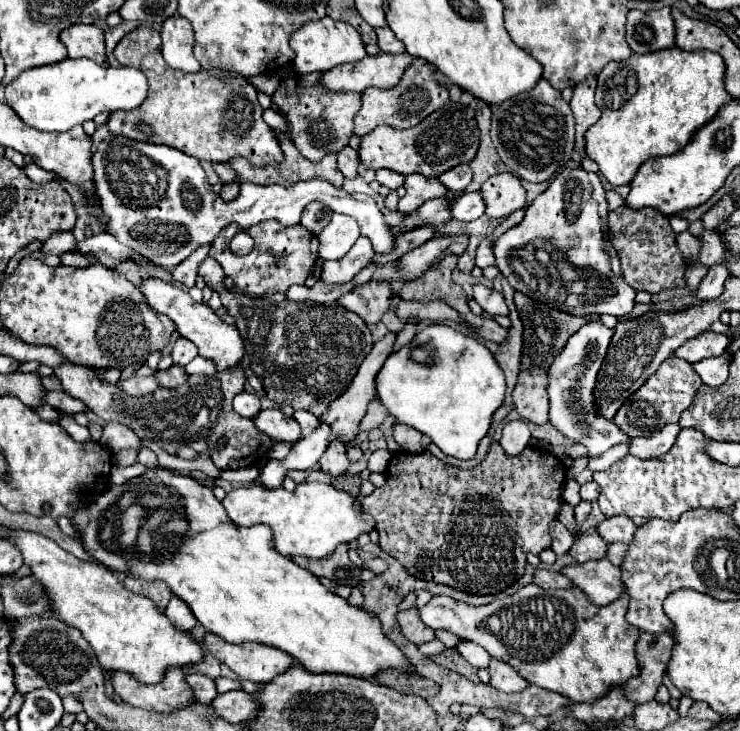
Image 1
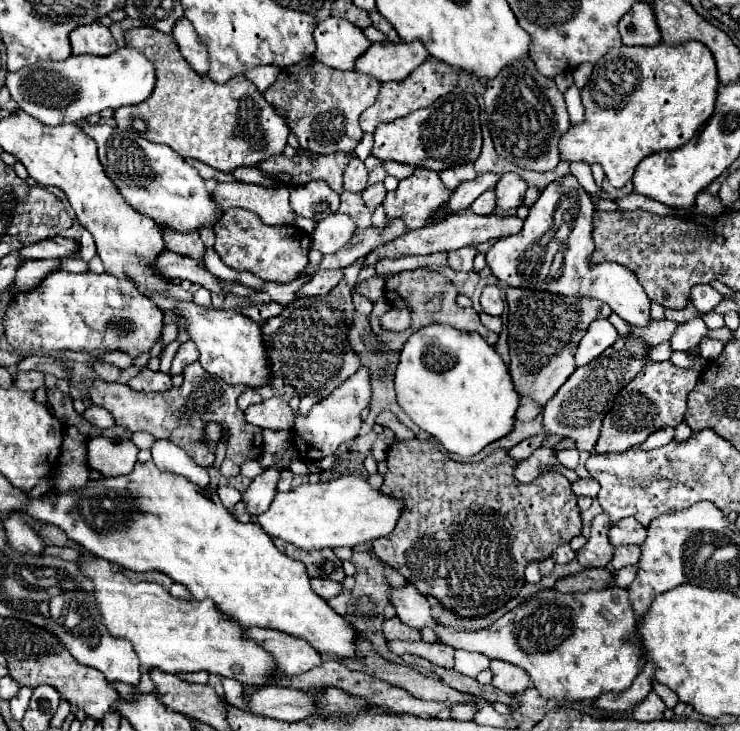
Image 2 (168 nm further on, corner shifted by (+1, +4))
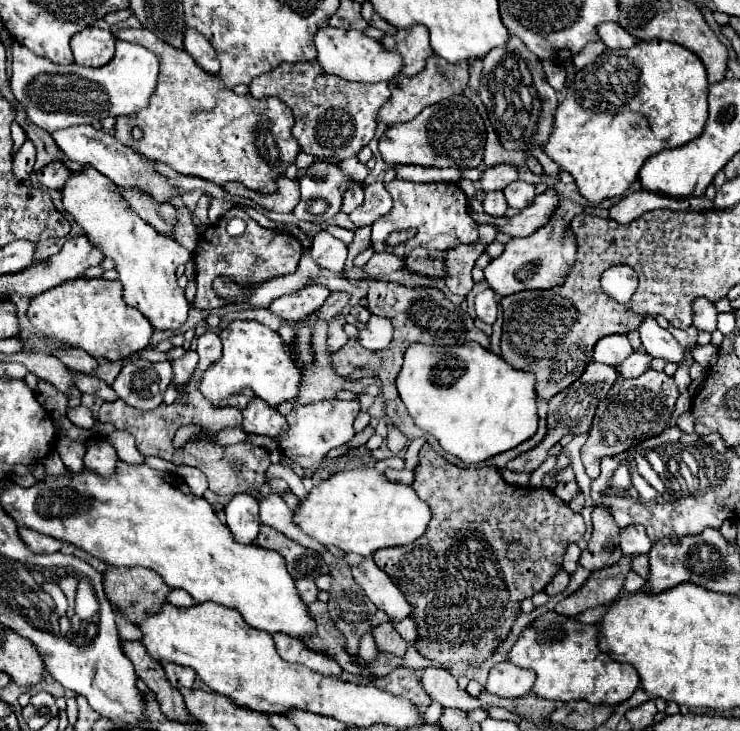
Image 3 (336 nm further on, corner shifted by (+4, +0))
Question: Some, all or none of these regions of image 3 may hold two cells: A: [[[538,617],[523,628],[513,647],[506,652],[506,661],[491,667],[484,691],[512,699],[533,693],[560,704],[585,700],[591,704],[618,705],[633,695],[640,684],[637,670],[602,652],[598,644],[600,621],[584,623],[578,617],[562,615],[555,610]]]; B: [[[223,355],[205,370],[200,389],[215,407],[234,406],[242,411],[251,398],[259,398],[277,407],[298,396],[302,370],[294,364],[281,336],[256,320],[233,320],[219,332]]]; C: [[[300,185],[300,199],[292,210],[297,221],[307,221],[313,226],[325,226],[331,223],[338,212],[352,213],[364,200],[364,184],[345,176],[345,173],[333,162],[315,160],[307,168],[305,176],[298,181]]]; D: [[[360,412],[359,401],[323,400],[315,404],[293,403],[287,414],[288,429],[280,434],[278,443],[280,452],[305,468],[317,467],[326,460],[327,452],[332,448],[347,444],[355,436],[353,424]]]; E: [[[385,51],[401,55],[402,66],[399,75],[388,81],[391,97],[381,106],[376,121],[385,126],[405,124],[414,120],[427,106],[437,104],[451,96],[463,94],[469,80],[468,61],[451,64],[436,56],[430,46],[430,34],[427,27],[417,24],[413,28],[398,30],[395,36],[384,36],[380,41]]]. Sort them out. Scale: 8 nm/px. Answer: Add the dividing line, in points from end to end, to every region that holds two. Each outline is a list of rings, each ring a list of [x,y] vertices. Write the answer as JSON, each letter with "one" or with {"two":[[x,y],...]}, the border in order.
{"A":{"two":[[506,661],[508,660],[532,671],[535,678],[530,688],[531,692]]},"B":{"two":[[254,396],[248,388],[245,388],[226,400],[222,406]]},"C":{"two":[[353,181],[343,192],[341,210]]},"D":"one","E":{"two":[[433,54],[425,61],[417,73],[410,76],[399,75]]}}

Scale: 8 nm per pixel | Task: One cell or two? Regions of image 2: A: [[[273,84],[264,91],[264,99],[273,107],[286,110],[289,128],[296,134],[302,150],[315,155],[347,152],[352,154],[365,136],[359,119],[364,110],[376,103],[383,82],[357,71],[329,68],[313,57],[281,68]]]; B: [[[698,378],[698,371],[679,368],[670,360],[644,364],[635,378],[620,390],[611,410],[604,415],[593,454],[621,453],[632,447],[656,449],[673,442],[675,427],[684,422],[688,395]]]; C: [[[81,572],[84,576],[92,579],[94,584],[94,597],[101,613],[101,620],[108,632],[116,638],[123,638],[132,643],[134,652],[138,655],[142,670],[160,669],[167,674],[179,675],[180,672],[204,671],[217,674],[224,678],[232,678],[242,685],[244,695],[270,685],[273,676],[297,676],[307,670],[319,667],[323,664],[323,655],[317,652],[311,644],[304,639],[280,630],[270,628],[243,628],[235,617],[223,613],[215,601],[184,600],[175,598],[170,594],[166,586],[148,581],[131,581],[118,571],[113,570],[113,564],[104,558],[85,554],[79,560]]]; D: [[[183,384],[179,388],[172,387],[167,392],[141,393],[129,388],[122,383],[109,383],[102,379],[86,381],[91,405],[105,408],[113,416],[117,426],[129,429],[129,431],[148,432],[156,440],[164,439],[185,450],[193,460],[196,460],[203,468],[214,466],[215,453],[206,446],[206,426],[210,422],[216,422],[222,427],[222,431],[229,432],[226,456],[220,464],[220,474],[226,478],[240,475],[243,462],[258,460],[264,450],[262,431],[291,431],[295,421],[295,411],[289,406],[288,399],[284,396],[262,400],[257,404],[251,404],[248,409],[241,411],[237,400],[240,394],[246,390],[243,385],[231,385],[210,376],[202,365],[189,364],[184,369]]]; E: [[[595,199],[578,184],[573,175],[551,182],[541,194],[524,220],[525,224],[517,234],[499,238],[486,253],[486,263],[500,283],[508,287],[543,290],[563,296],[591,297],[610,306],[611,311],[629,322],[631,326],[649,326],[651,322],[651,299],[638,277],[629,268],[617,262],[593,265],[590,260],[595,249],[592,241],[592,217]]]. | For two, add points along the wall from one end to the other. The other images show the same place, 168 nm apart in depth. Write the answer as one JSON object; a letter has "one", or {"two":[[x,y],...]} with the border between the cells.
{"A":"one","B":{"two":[[674,427],[663,426],[656,429],[643,441],[634,446]]},"C":{"two":[[246,630],[248,636],[271,654],[277,664],[276,667],[283,673]]},"D":{"two":[[244,411],[244,418],[249,423],[257,425],[262,429]]},"E":"one"}

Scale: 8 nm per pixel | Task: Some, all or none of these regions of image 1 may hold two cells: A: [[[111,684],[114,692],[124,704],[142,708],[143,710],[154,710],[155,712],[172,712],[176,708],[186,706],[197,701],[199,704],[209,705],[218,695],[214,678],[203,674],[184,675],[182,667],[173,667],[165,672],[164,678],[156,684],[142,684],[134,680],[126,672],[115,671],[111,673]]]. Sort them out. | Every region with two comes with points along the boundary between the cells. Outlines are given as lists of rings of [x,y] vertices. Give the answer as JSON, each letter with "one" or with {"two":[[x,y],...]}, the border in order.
{"A":{"two":[[185,675],[184,680],[194,700]]}}

